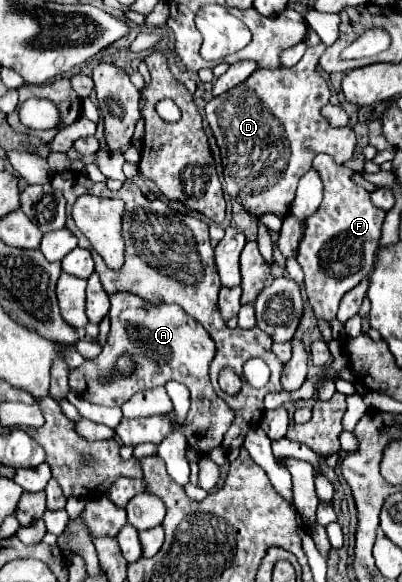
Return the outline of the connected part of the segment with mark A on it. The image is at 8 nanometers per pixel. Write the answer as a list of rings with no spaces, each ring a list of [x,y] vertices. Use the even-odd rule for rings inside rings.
[[[118,293],[110,295],[110,319],[112,329],[106,339],[106,353],[98,355],[94,361],[84,361],[82,367],[70,371],[70,389],[98,405],[106,407],[120,407],[126,403],[134,393],[146,391],[158,385],[166,385],[168,381],[178,381],[186,385],[190,391],[190,411],[180,423],[170,413],[170,423],[174,429],[182,429],[188,441],[188,447],[198,455],[208,455],[214,447],[222,445],[222,439],[226,431],[230,429],[230,423],[236,417],[236,411],[230,409],[212,389],[208,379],[208,365],[214,357],[214,341],[210,335],[196,323],[192,317],[188,317],[178,305],[148,305],[142,303],[140,297],[132,293]],[[122,353],[132,353],[138,369],[129,376],[121,376],[114,370],[114,363]],[[114,375],[108,383],[98,383],[100,377]]]

